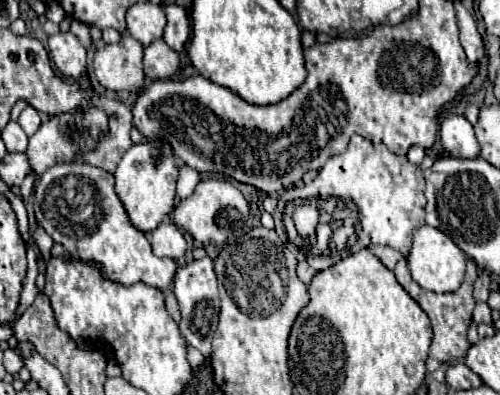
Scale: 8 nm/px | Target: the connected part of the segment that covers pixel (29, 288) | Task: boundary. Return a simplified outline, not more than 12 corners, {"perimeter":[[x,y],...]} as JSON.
{"perimeter":[[25,243],[28,269],[20,295],[18,317],[33,304],[36,296],[38,256]]}

